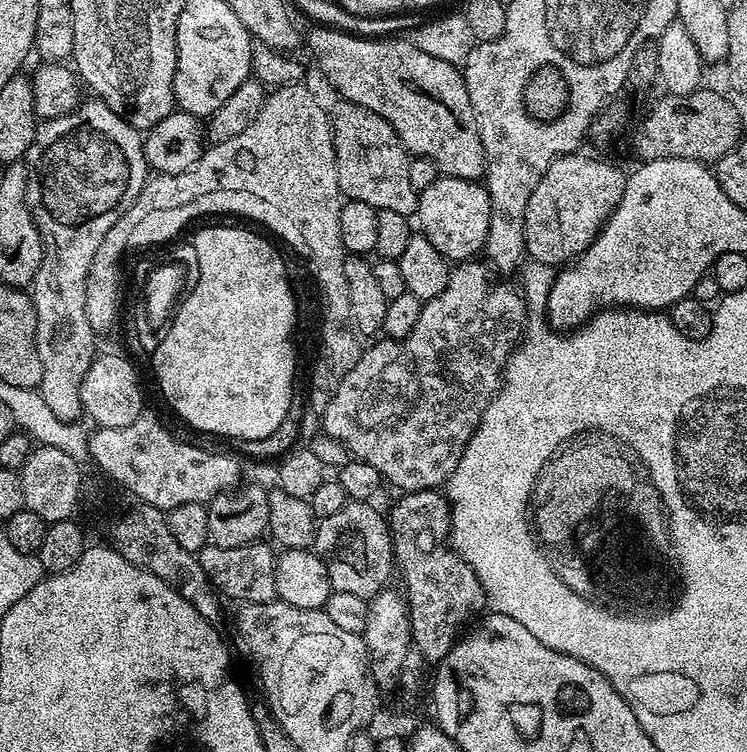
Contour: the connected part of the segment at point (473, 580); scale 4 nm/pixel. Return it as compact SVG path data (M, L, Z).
M425 490L406 492L399 498L401 500L386 512L388 533L392 536L392 555L399 575L400 572L404 575L403 591L408 602L415 651L420 651L422 659L429 660L432 666L436 666L450 654L465 629L485 611L484 591L482 582L478 582L478 574L470 570L468 563L460 559L460 555L451 546L452 505L449 504L447 495L440 490Z

